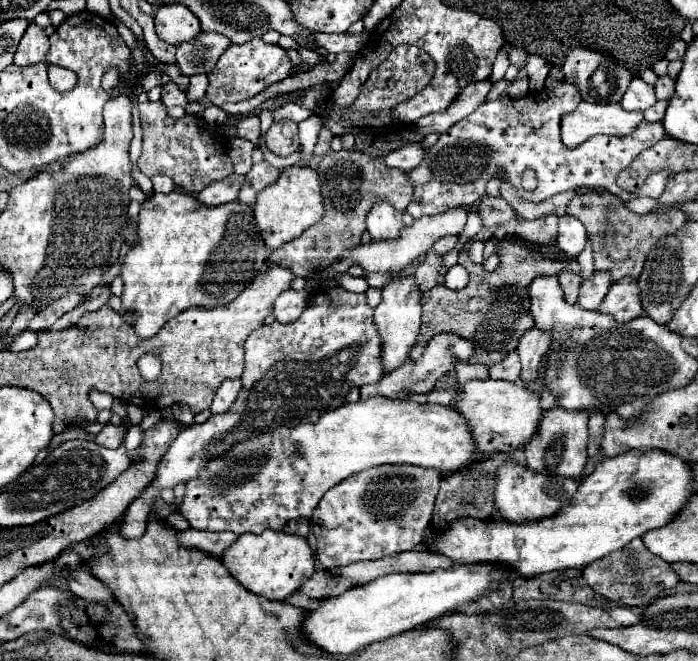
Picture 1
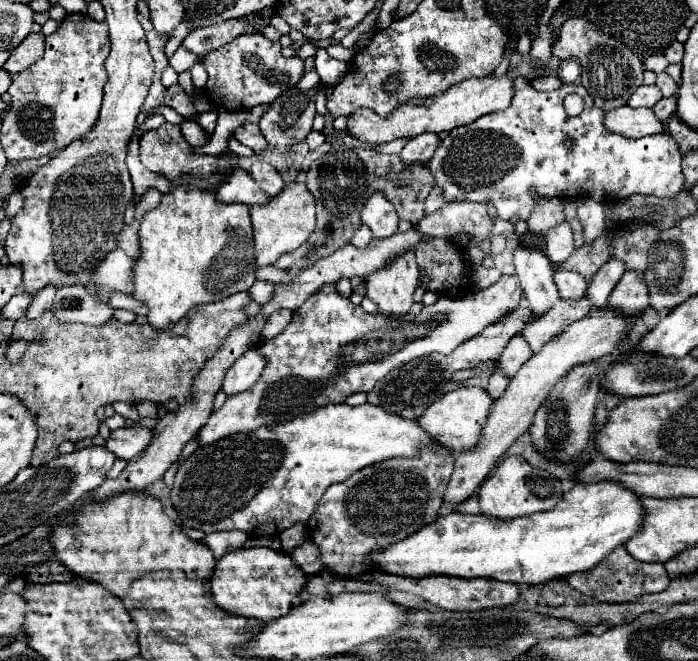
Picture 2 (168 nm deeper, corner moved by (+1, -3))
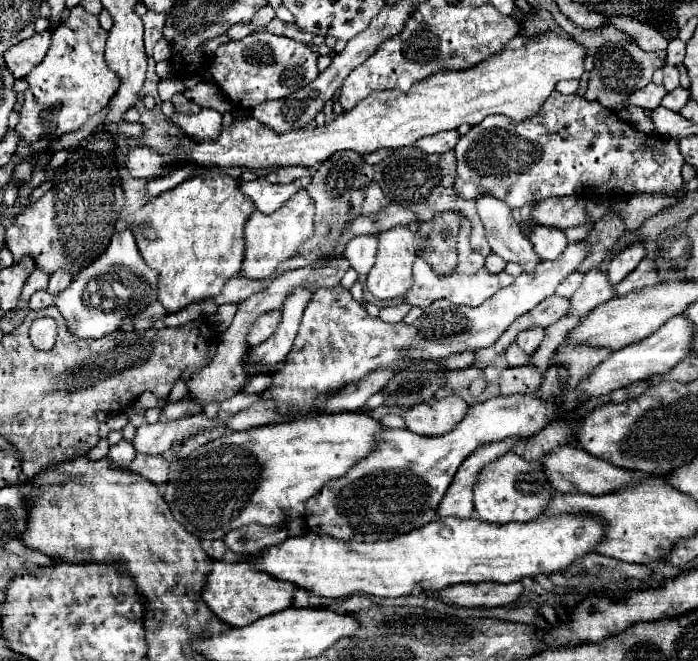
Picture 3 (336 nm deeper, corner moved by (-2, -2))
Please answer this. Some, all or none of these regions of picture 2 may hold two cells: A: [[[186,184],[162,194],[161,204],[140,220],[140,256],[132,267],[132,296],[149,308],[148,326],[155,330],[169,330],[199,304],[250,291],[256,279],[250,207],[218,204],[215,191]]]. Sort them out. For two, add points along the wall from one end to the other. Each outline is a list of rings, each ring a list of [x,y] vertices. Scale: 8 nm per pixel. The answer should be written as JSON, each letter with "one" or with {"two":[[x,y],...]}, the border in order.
{"A":"one"}

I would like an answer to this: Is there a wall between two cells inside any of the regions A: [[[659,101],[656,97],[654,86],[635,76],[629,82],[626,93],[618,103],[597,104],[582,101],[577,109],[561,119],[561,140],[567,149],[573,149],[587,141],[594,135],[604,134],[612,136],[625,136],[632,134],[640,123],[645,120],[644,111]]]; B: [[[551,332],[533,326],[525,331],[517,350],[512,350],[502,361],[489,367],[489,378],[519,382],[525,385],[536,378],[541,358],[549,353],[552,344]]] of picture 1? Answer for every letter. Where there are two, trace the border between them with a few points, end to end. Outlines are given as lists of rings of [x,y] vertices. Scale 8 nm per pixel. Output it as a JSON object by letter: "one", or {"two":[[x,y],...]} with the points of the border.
{"A":{"two":[[619,102],[625,110],[643,111]]},"B":{"two":[[517,350],[516,353],[520,360],[519,381]]}}

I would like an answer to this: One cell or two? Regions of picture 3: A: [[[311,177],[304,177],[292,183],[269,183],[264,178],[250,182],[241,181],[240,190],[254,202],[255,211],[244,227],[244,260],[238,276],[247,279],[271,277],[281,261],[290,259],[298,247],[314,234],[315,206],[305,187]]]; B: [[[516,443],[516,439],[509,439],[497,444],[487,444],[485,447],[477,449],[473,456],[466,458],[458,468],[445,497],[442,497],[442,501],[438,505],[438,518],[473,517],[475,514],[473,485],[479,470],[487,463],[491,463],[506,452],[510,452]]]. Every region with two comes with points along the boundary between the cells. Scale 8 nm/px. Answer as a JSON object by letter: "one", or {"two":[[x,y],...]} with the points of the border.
{"A":{"two":[[304,190],[297,191],[284,204],[271,213],[265,214],[255,209]]},"B":"one"}

